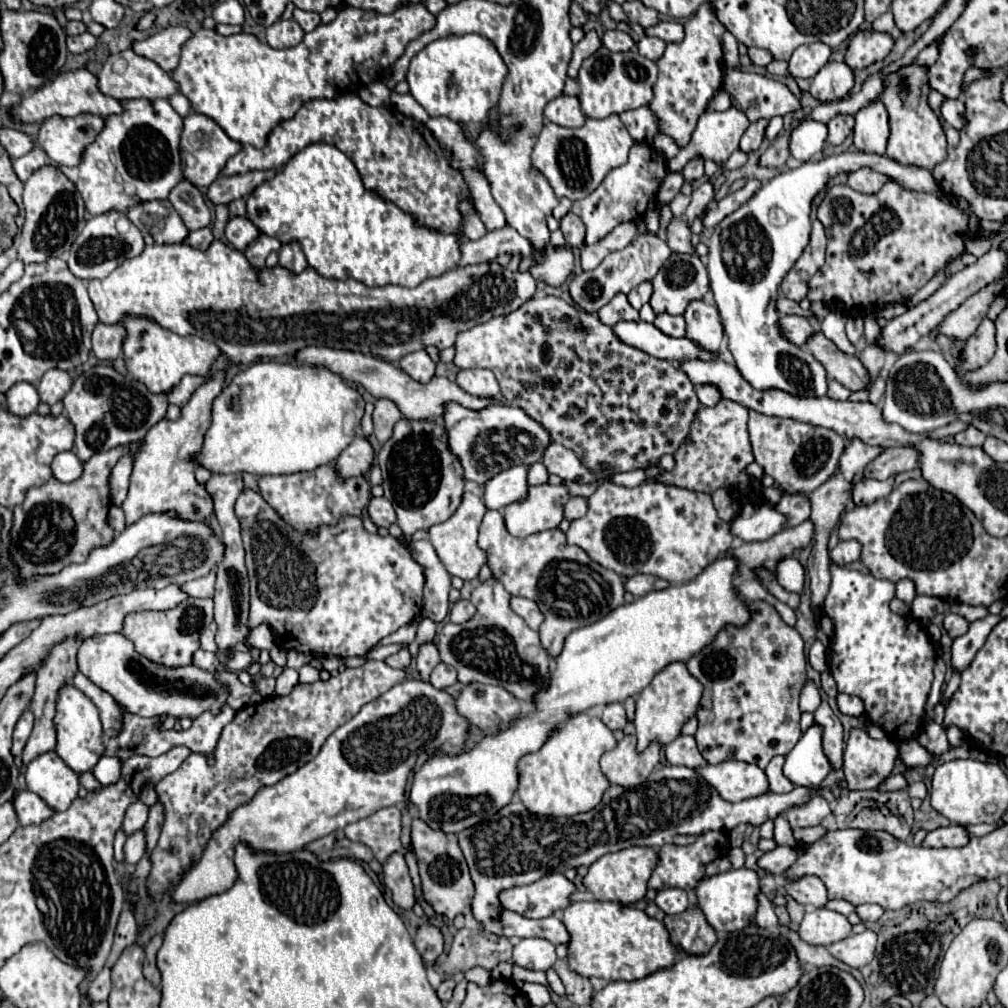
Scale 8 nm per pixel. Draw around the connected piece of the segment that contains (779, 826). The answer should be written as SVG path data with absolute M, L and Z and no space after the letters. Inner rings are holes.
M783 815L775 817L775 841L777 841L777 845L789 845L789 847L797 845L793 831L791 831L791 825Z

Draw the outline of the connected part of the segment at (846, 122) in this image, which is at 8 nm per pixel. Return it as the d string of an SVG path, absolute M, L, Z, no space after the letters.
M839 115L839 117L833 117L827 125L829 129L829 137L827 141L831 145L841 145L845 141L847 135L853 133L853 127L855 127L855 117L853 115Z

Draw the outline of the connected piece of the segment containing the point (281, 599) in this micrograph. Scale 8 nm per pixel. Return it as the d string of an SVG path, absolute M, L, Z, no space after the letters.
M247 489L239 495L239 501L235 503L235 513L241 521L241 535L243 535L243 547L245 547L245 565L247 565L247 571L249 571L249 581L251 581L251 609L249 609L249 621L247 621L247 627L249 629L255 629L257 625L265 623L269 625L275 635L277 635L277 641L281 643L283 649L287 651L299 651L299 653L313 653L313 657L327 657L327 655L335 655L335 657L353 657L353 655L365 655L369 649L373 649L383 637L395 633L399 627L403 625L409 625L421 611L423 607L423 587L425 587L425 569L423 565L419 565L411 551L407 549L407 545L403 545L399 539L391 537L391 535L371 535L365 531L363 523L359 517L351 517L351 515L345 515L339 519L337 525L321 525L315 529L315 535L313 531L307 531L307 533L299 533L295 531L293 527L289 527L289 523L285 523L277 513L275 509L271 509L267 505L267 501Z

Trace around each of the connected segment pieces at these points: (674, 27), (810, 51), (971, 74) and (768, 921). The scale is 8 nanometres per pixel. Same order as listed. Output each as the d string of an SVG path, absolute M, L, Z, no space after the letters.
M661 21L659 25L655 25L651 29L645 29L645 33L647 35L655 35L655 37L667 41L667 43L679 43L685 37L683 25L677 23L677 21L669 21L669 23L667 21Z
M811 43L811 45L801 45L789 59L789 73L791 77L799 79L811 79L817 75L817 71L829 63L831 49L823 43Z
M970 67L966 71L965 77L963 79L962 91L965 91L965 89L967 88L967 85L969 85L969 83L971 83L977 79L980 79L982 77L989 76L989 75L991 75L991 72L989 70L979 69L977 67Z
M759 891L757 895L757 901L759 901L759 907L757 907L757 913L755 913L755 921L759 927L773 927L777 925L777 915L771 907L771 901L767 899L767 895L763 891Z

